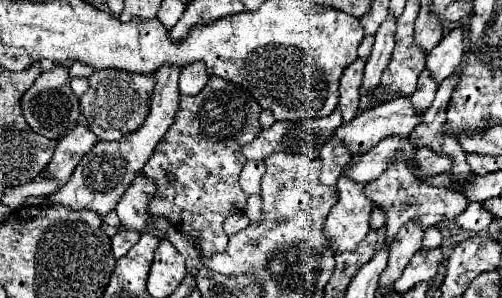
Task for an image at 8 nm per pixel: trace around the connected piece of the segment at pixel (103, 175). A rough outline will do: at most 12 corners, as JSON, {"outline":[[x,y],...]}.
{"outline":[[180,69],[156,75],[150,113],[120,141],[98,141],[44,199],[108,215],[178,109]]}

